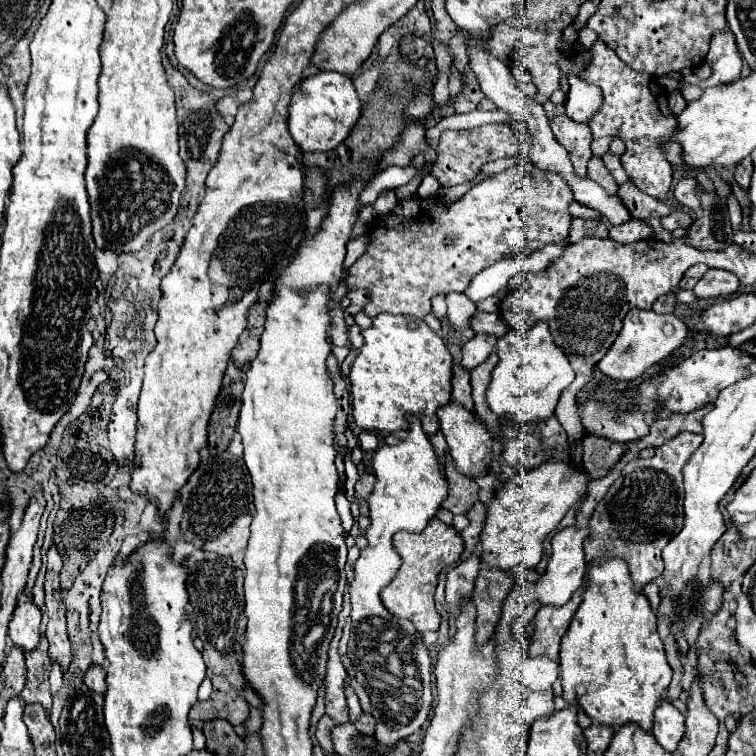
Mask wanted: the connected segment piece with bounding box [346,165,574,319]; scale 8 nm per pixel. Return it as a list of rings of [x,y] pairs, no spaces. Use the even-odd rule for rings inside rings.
[[[532,165],[526,167],[512,167],[506,169],[504,173],[492,175],[490,179],[474,185],[468,193],[464,193],[456,203],[442,207],[438,205],[436,199],[420,199],[420,197],[412,197],[406,199],[402,203],[398,203],[398,207],[392,211],[392,215],[388,215],[386,219],[380,219],[380,223],[372,229],[370,233],[370,245],[368,251],[350,267],[346,283],[350,289],[366,289],[370,293],[370,303],[364,307],[364,313],[368,313],[370,317],[376,317],[378,313],[392,313],[392,315],[412,315],[412,317],[426,317],[430,313],[430,299],[438,293],[452,293],[452,291],[464,291],[470,281],[474,279],[476,273],[480,273],[482,269],[494,265],[496,261],[504,259],[504,257],[512,257],[512,255],[530,255],[540,247],[546,245],[566,245],[568,243],[568,231],[570,231],[570,223],[572,223],[572,215],[568,211],[570,203],[574,203],[574,197],[570,195],[570,187],[566,187],[566,181],[560,175],[554,173],[546,173],[546,171],[538,171]]]

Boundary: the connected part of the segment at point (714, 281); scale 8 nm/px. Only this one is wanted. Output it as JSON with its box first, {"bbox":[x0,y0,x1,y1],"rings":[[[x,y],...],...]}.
{"bbox":[694,269,740,297],"rings":[[[710,269],[694,287],[694,293],[698,297],[728,297],[736,293],[740,287],[738,277],[734,273],[722,271],[722,269]]]}

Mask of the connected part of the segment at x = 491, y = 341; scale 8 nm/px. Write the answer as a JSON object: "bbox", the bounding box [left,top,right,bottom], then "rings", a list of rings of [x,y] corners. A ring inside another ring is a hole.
{"bbox":[462,333,498,371],"rings":[[[476,333],[474,339],[468,339],[462,345],[462,365],[470,371],[476,365],[484,363],[488,355],[494,351],[496,339],[498,339],[496,335],[488,335],[488,333]]]}

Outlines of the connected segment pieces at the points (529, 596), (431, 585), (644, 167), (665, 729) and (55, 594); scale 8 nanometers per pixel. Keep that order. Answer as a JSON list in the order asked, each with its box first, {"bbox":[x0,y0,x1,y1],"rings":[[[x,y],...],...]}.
[{"bbox":[522,527,588,605],"rings":[[[566,527],[558,531],[552,537],[552,557],[548,561],[548,569],[544,575],[538,577],[538,581],[526,583],[522,587],[522,597],[524,603],[540,603],[540,605],[564,605],[578,587],[584,583],[584,573],[586,573],[586,561],[584,561],[584,549],[582,541],[588,537],[588,529],[576,529],[576,527]]]},{"bbox":[380,519,464,633],"rings":[[[432,519],[422,533],[398,531],[394,535],[392,543],[394,543],[394,549],[398,549],[402,565],[400,565],[398,575],[390,581],[390,585],[386,585],[382,589],[380,599],[394,617],[410,619],[420,633],[436,631],[440,625],[440,615],[434,607],[436,577],[446,565],[454,563],[460,557],[460,553],[464,549],[464,541],[454,527],[444,525],[440,519]]]},{"bbox":[580,41,676,201],"rings":[[[596,41],[592,47],[592,65],[588,71],[580,75],[580,79],[598,85],[604,91],[604,103],[600,111],[592,117],[588,127],[592,129],[594,139],[598,137],[618,137],[626,145],[626,153],[620,157],[624,171],[630,179],[634,179],[634,185],[664,201],[670,189],[672,181],[672,165],[662,157],[660,143],[664,143],[672,131],[676,129],[676,115],[668,109],[668,97],[666,91],[660,89],[654,77],[646,73],[638,73],[610,51],[606,43]]]},{"bbox":[652,701,684,751],"rings":[[[664,701],[662,707],[658,707],[658,711],[654,713],[652,733],[664,749],[676,751],[684,735],[684,715],[670,701]]]},{"bbox":[46,545,72,671],"rings":[[[50,545],[48,549],[48,561],[46,561],[46,637],[50,641],[50,659],[60,663],[66,671],[72,653],[70,653],[70,639],[66,629],[66,605],[60,595],[60,567],[62,557],[56,551],[56,545]]]}]

